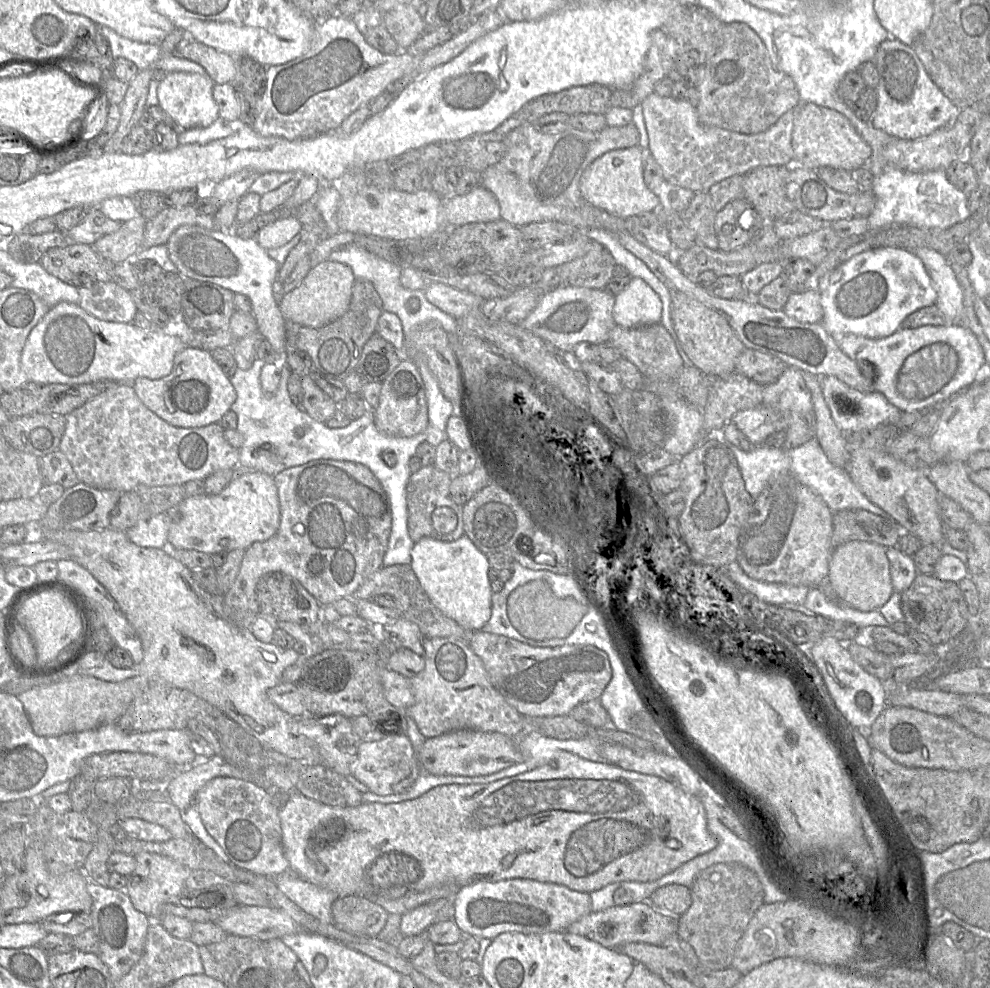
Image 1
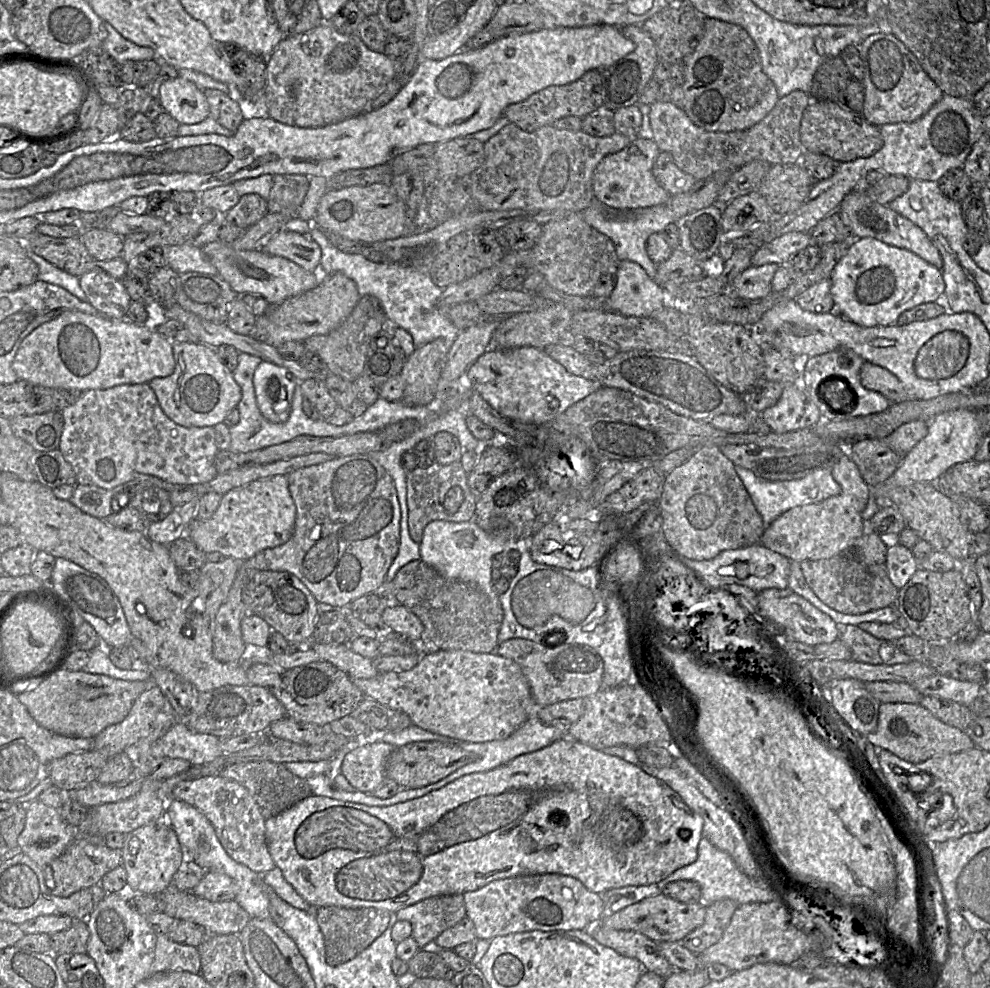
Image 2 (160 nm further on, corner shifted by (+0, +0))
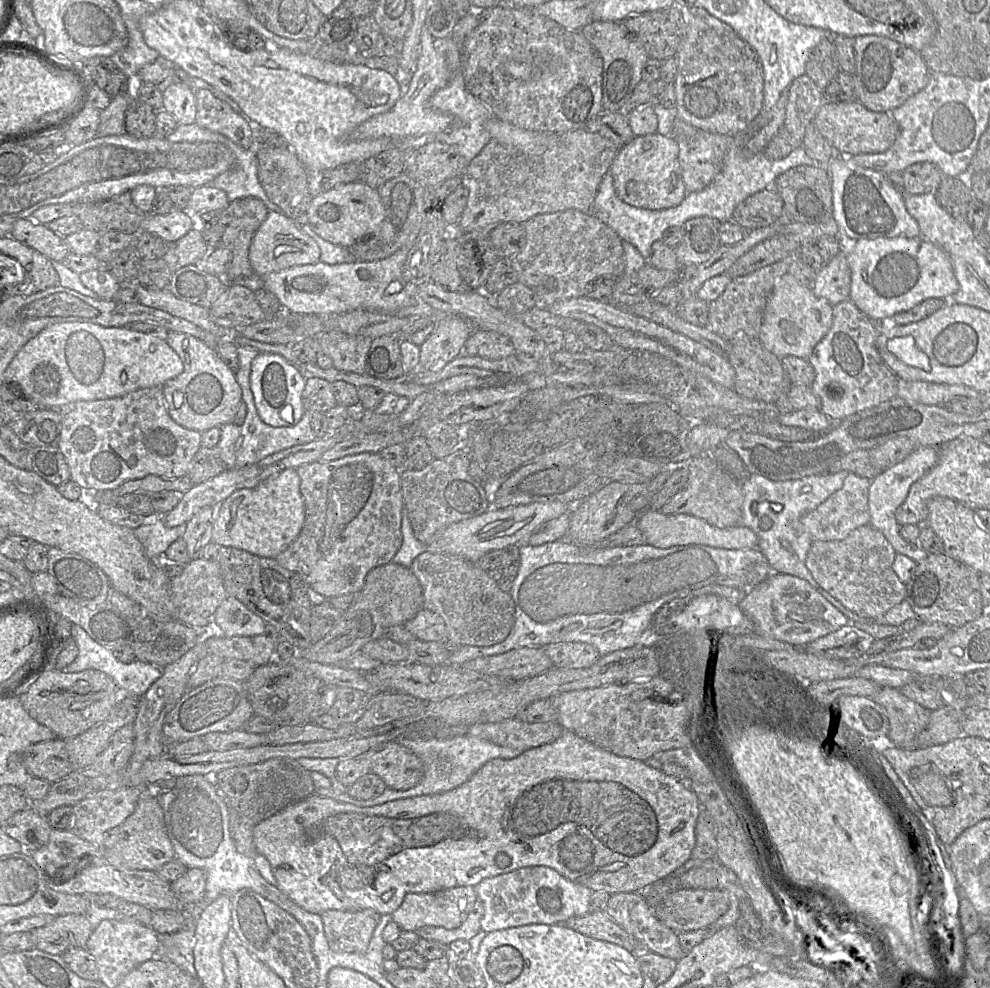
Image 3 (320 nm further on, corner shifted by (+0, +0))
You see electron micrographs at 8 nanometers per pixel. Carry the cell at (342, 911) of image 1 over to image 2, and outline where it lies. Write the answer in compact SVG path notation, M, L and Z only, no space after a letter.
M323 906L316 908L314 913L324 936L326 962L337 967L369 947L387 929L392 912L374 907Z

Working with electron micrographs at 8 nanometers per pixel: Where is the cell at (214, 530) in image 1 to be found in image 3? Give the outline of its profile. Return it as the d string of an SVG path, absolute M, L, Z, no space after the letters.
M294 468L285 469L251 488L233 492L216 509L211 541L264 558L275 558L299 535L305 521L300 478Z

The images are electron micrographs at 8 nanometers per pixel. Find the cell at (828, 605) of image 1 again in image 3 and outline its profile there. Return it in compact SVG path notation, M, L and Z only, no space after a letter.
M819 586L819 593L826 598L833 606L842 612L851 622L861 623L879 623L901 626L901 624L910 618L915 618L915 613L907 600L902 600L884 614L876 618L866 618L857 615L856 613L845 608L836 598L834 598L825 589Z

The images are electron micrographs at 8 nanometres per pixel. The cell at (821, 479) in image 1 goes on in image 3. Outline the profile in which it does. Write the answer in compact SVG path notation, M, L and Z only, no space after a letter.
M844 470L786 481L773 481L758 474L751 474L742 482L744 500L738 525L746 526L756 533L758 549L766 557L772 572L797 576L819 592L820 585L806 567L806 557L813 541L804 530L801 517L839 490L848 473Z

